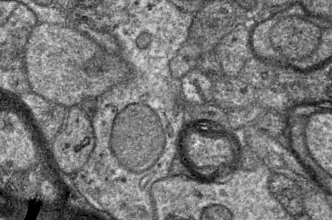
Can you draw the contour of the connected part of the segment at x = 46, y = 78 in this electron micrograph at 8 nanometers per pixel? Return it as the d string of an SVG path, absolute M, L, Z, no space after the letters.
M37 23L31 30L24 48L24 66L31 91L66 108L80 105L87 97L97 98L129 77L129 65L119 55L107 53L75 29L51 23Z

